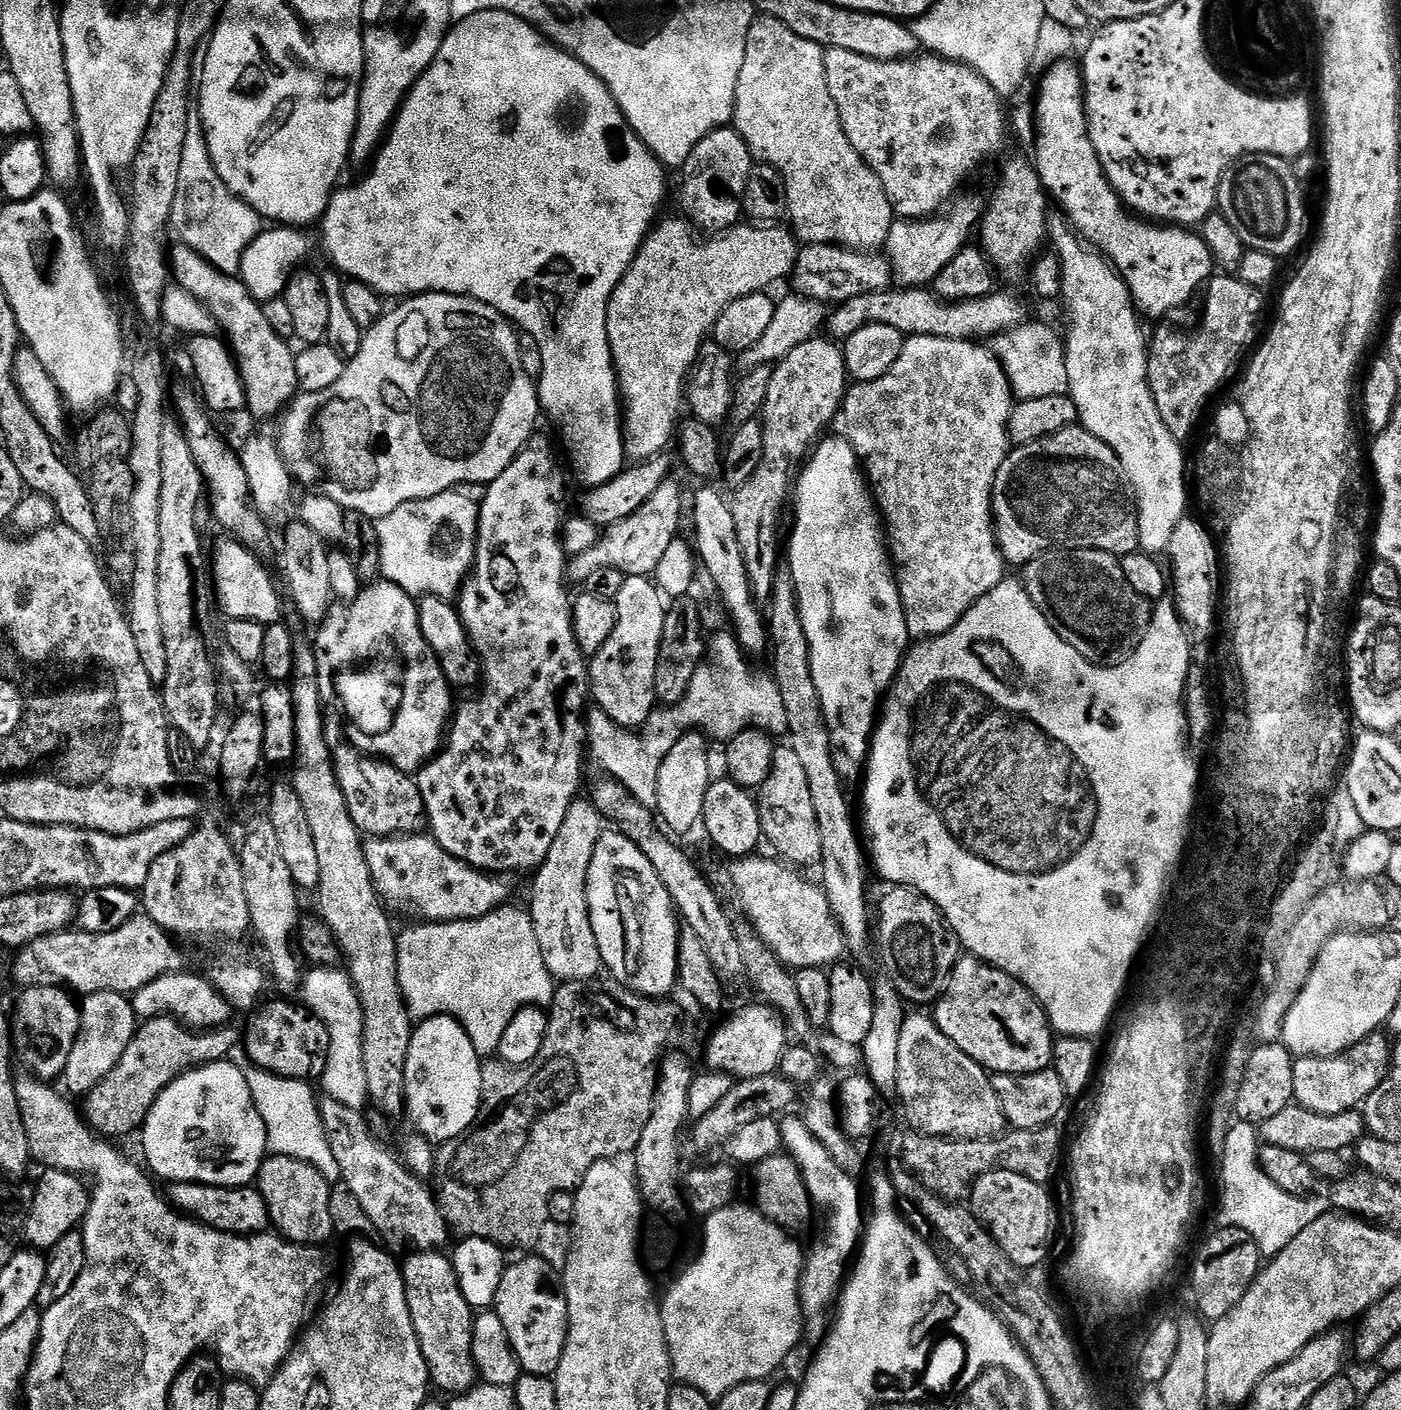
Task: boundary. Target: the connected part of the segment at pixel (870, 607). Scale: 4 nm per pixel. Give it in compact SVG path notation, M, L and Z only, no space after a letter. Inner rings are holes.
M836 434L827 440L821 439L809 455L798 479L794 484L794 508L796 504L796 526L792 530L792 542L786 548L786 564L789 564L792 584L796 587L796 601L800 607L802 630L806 630L806 642L810 646L810 674L814 678L814 690L818 690L820 709L824 715L824 724L828 727L828 737L832 743L832 761L834 770L838 770L841 781L859 781L868 763L868 754L872 742L872 733L878 723L878 713L882 708L882 698L887 697L888 689L896 683L896 675L904 662L910 647L910 637L906 618L902 610L902 598L896 585L896 574L890 559L890 549L886 543L886 528L882 523L879 508L869 489L867 479L860 467L860 459L854 454L850 442L843 435Z

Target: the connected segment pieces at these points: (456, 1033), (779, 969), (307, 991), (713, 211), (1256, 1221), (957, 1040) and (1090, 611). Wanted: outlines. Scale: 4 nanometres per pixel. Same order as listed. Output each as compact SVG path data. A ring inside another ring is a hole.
M431 1016L412 1029L406 1058L404 1099L415 1131L433 1142L454 1140L476 1121L482 1095L482 1058L452 1016Z
M740 918L734 922L738 946L741 947L742 964L745 979L754 986L759 996L769 1007L773 1007L785 1019L787 1026L787 1042L791 1047L802 1048L818 1057L825 1065L833 1064L836 1068L856 1070L862 1064L861 1045L842 1042L842 1038L825 1034L811 1024L808 1012L798 995L794 974L781 963L774 953L769 950L760 935L754 930L751 923ZM857 1067L857 1068L856 1068Z
M330 966L311 970L312 972L305 973L301 981L301 1001L327 1026L327 1034L330 1035L330 1050L327 1051L326 1070L321 1076L320 1086L323 1086L326 1096L334 1098L334 1102L350 1106L350 1110L364 1112L369 1103L366 1066L362 1066L364 1019L352 980L347 971L338 972L338 969Z
M735 127L715 128L710 134L706 134L706 138L702 138L702 142L698 142L698 146L694 146L690 158L686 158L682 169L684 177L680 180L680 204L684 207L683 215L697 229L700 227L702 231L708 232L704 234L723 234L728 229L737 227L744 216L746 182L752 173L753 163L752 152L746 146L744 139L736 133Z
M1241 1119L1235 1121L1223 1144L1223 1152L1218 1157L1222 1204L1218 1212L1217 1225L1220 1228L1246 1230L1254 1238L1261 1255L1271 1258L1285 1249L1302 1230L1310 1226L1310 1223L1327 1215L1330 1202L1327 1197L1301 1196L1279 1191L1277 1184L1270 1180L1258 1163L1259 1149L1257 1125Z
M971 954L961 955L956 963L952 977L934 1005L934 1019L938 1030L958 1050L970 1054L989 1073L1025 1076L1052 1067L1052 1024L1032 991L1010 974Z
M1058 548L1023 565L1022 583L1034 606L1082 658L1102 668L1116 668L1138 650L1154 615L1153 605L1122 574L1119 559L1102 550Z

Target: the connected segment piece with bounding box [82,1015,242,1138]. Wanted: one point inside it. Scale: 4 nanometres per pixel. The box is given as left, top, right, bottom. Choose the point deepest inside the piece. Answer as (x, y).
(163, 1049)

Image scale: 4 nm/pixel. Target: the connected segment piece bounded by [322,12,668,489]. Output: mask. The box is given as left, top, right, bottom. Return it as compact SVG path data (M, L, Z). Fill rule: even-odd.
M483 12L474 14L470 18L459 21L449 31L444 38L444 45L438 50L432 65L427 68L418 78L418 82L405 95L404 102L400 106L399 113L395 120L392 121L390 131L386 139L379 145L374 159L371 161L368 173L365 174L364 180L357 184L352 184L349 188L341 187L332 193L332 201L328 204L328 209L323 214L322 225L324 224L324 252L332 259L332 264L340 272L348 275L349 281L365 284L370 286L381 297L400 296L396 298L411 298L413 296L423 296L426 292L446 292L450 296L470 296L473 300L489 304L494 310L498 310L504 316L505 320L511 322L523 335L534 338L542 350L542 374L538 378L538 391L540 394L540 407L545 417L552 419L552 424L560 428L564 435L564 448L568 451L568 460L572 463L572 468L576 471L578 479L584 483L585 489L603 488L604 484L615 479L626 467L626 457L624 454L624 426L622 423L622 401L620 399L620 385L616 383L616 367L612 364L612 351L608 341L608 303L622 278L626 274L628 267L634 262L640 247L644 245L644 238L652 231L661 215L660 207L664 204L664 195L668 192L668 180L666 169L655 154L644 145L638 138L638 134L628 124L628 120L620 112L620 107L616 105L616 99L610 94L610 90L599 80L596 75L589 70L580 60L575 60L563 48L556 47L551 40L545 38L541 32L537 32L532 25L528 24L522 18L518 18L509 12Z

